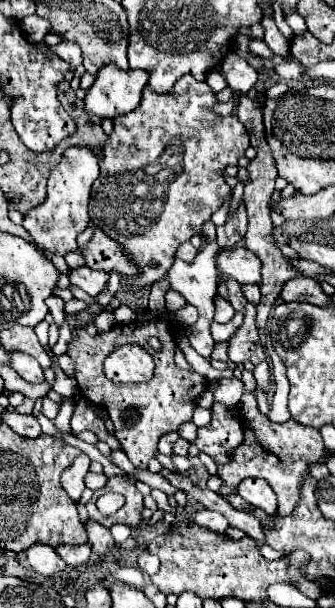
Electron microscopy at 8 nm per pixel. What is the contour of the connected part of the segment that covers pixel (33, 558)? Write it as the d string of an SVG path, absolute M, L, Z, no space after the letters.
M35 544L27 550L27 560L31 568L43 576L57 574L65 568L65 560L57 554L57 550L49 544Z

